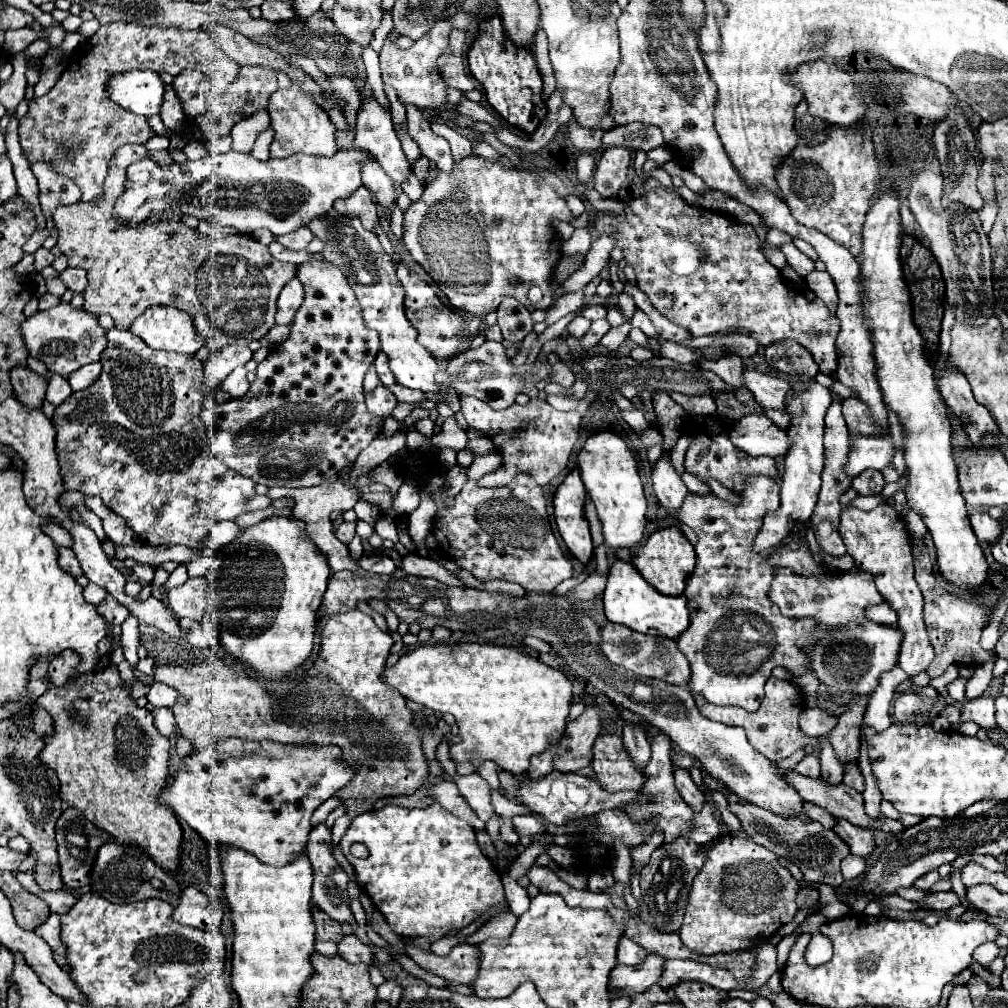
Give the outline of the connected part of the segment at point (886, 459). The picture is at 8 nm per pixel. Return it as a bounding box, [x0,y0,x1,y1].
[846,436,904,478]

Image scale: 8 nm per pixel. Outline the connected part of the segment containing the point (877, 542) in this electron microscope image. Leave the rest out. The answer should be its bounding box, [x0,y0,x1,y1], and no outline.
[838,502,934,676]

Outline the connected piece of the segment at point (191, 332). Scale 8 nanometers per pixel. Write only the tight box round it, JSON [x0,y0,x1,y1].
[130,306,204,354]

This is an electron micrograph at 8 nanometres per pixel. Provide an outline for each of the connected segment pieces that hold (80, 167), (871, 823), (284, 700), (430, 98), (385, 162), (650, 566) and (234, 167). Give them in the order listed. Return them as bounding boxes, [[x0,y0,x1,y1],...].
[[18,22,240,202],[782,770,904,834],[154,608,428,818],[380,18,454,110],[356,96,410,186],[632,526,696,596],[114,150,362,236]]

